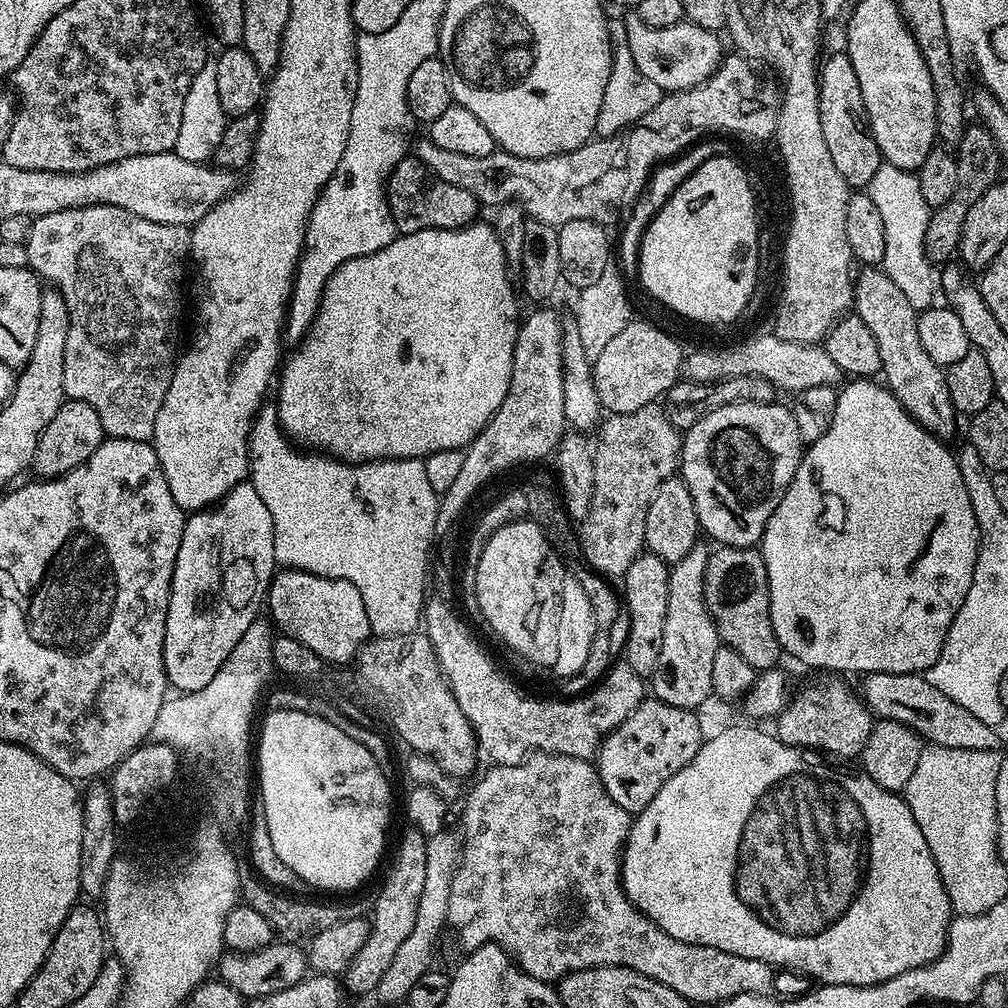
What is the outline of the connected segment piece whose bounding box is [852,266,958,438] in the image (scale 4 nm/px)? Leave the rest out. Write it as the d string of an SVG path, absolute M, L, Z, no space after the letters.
M861 267L854 276L852 308L854 315L866 322L870 334L874 334L874 342L878 342L878 354L882 354L880 372L883 383L896 395L900 405L927 432L941 438L954 435L958 413L950 402L945 369L939 368L934 358L926 354L918 338L918 310L910 306L902 290L898 290L898 286L894 286L894 282L879 267Z

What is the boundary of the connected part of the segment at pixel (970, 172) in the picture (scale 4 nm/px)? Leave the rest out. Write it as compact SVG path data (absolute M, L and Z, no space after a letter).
M979 122L969 123L965 127L964 136L960 139L955 158L958 166L958 187L942 207L935 209L929 215L926 226L924 249L928 259L936 266L951 261L957 255L962 238L962 226L966 222L966 214L970 214L970 206L974 206L974 202L978 202L978 198L982 198L982 194L986 194L986 190L990 190L990 186L997 183L999 176L996 175L999 174L1000 167L1002 167L994 138Z

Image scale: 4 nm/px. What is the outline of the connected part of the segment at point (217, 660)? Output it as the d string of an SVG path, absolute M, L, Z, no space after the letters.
M241 482L230 489L211 508L193 511L184 521L182 542L174 566L170 602L166 614L164 635L164 669L169 685L177 693L202 690L218 674L222 662L230 658L230 650L238 646L238 638L246 634L251 624L257 623L259 612L268 595L272 577L278 565L274 554L274 522L266 502L254 490L251 482Z

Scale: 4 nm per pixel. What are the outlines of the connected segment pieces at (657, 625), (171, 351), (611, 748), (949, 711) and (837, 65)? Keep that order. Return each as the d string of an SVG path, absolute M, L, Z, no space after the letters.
M645 551L636 556L622 577L622 600L626 605L628 637L624 640L623 659L634 670L634 674L650 678L658 666L658 654L662 654L662 629L666 627L666 606L672 595L668 589L669 565L653 552Z
M91 204L35 217L26 243L32 250L56 248L58 255L72 260L76 267L69 272L64 268L56 272L57 282L65 283L60 286L70 310L65 397L94 406L109 437L151 441L154 418L162 410L162 398L170 390L170 378L178 359L180 283L184 280L184 259L187 261L190 256L189 229L179 224L150 222L150 218L138 218L138 214L130 214L130 210L118 206Z
M646 698L632 711L626 722L619 724L600 741L599 749L594 757L596 773L600 775L602 786L622 810L629 814L639 814L698 754L702 743L700 736L700 720L695 711L670 706L655 698Z
M869 672L861 680L864 681L858 684L858 692L873 717L902 722L907 728L913 728L920 739L929 745L987 752L997 747L995 745L997 729L970 714L965 707L951 701L936 686L932 686L924 674Z
M843 51L836 52L818 68L820 81L820 117L822 118L822 138L826 138L826 150L830 150L830 159L838 169L838 174L846 178L849 189L867 189L870 178L878 171L882 163L880 147L872 136L868 126L868 116L864 112L862 86L858 86L858 74Z

